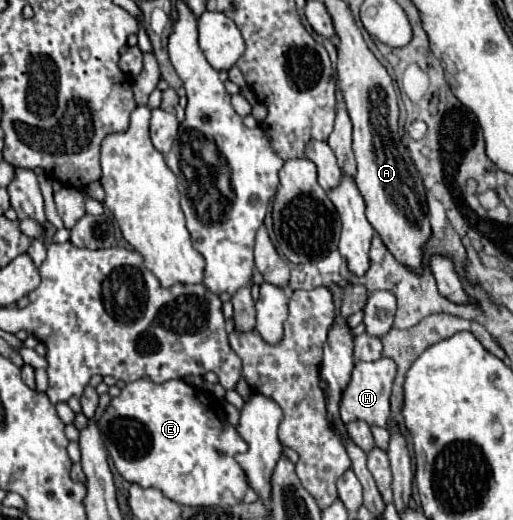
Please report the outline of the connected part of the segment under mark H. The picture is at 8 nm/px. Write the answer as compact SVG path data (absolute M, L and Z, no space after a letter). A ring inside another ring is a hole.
M378 358L374 362L356 362L348 386L340 398L340 418L344 424L352 420L364 420L370 426L388 426L390 418L390 392L396 376L396 364L390 358Z

